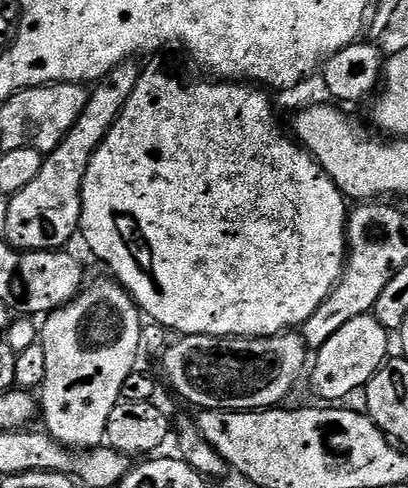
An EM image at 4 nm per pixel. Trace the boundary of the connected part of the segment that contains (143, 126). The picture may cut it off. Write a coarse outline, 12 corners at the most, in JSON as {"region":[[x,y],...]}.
{"region":[[145,64],[81,238],[183,335],[301,328],[348,200],[261,86]]}

